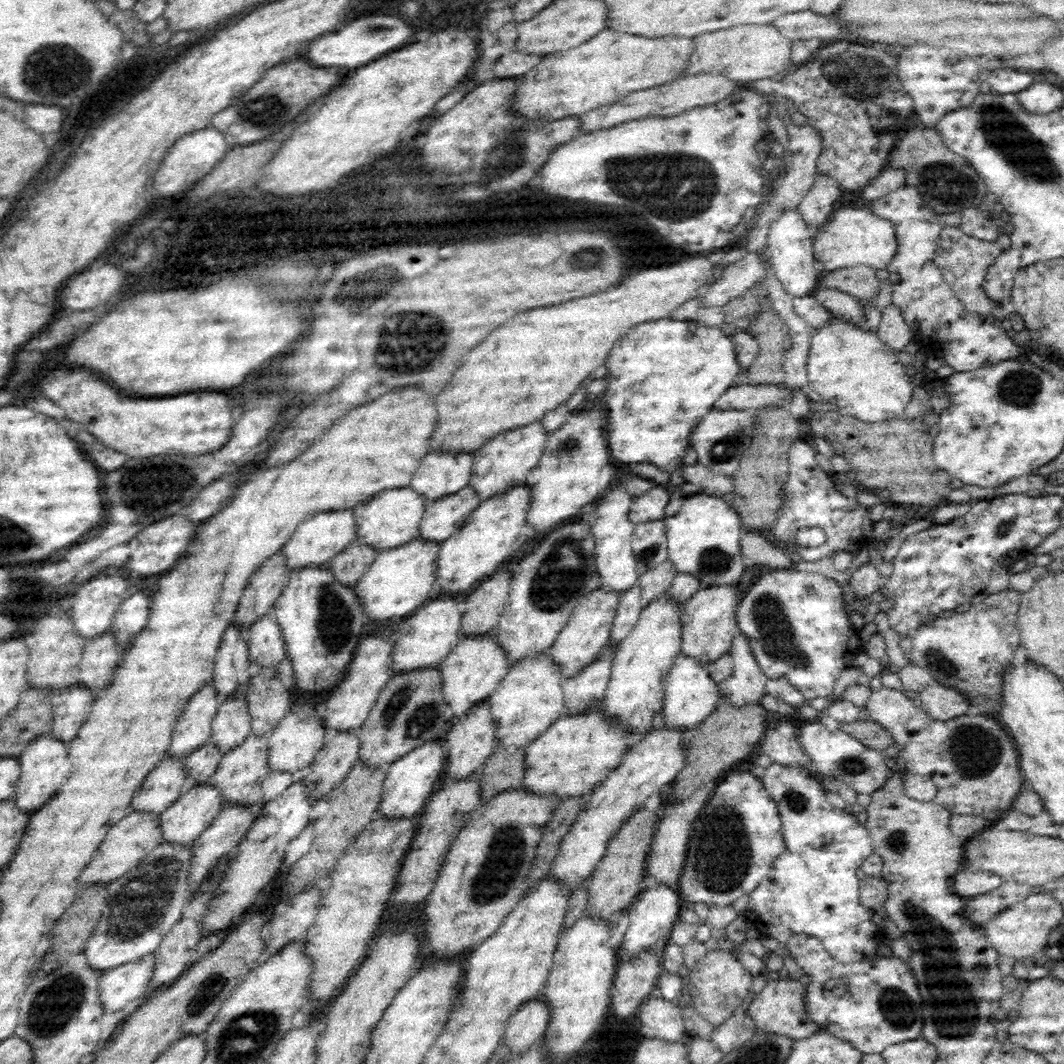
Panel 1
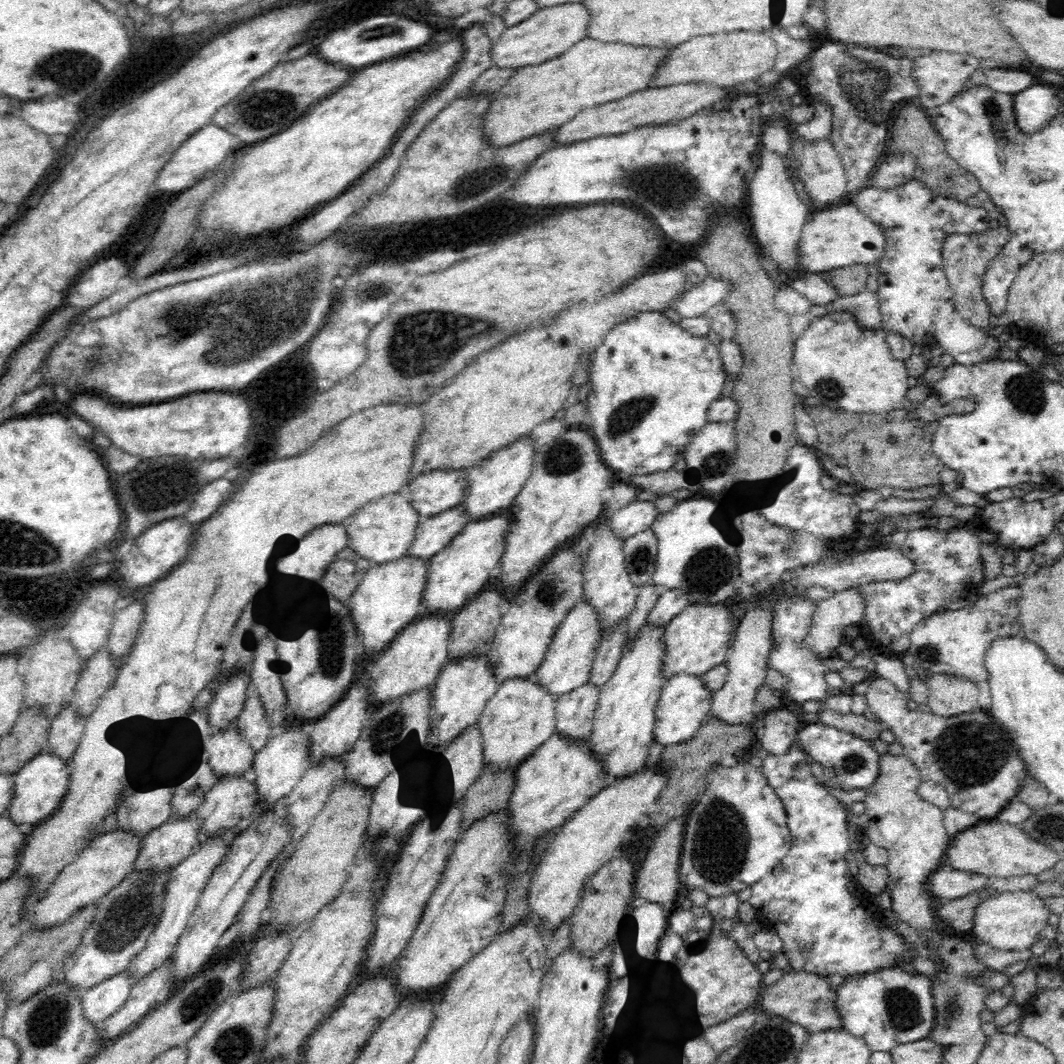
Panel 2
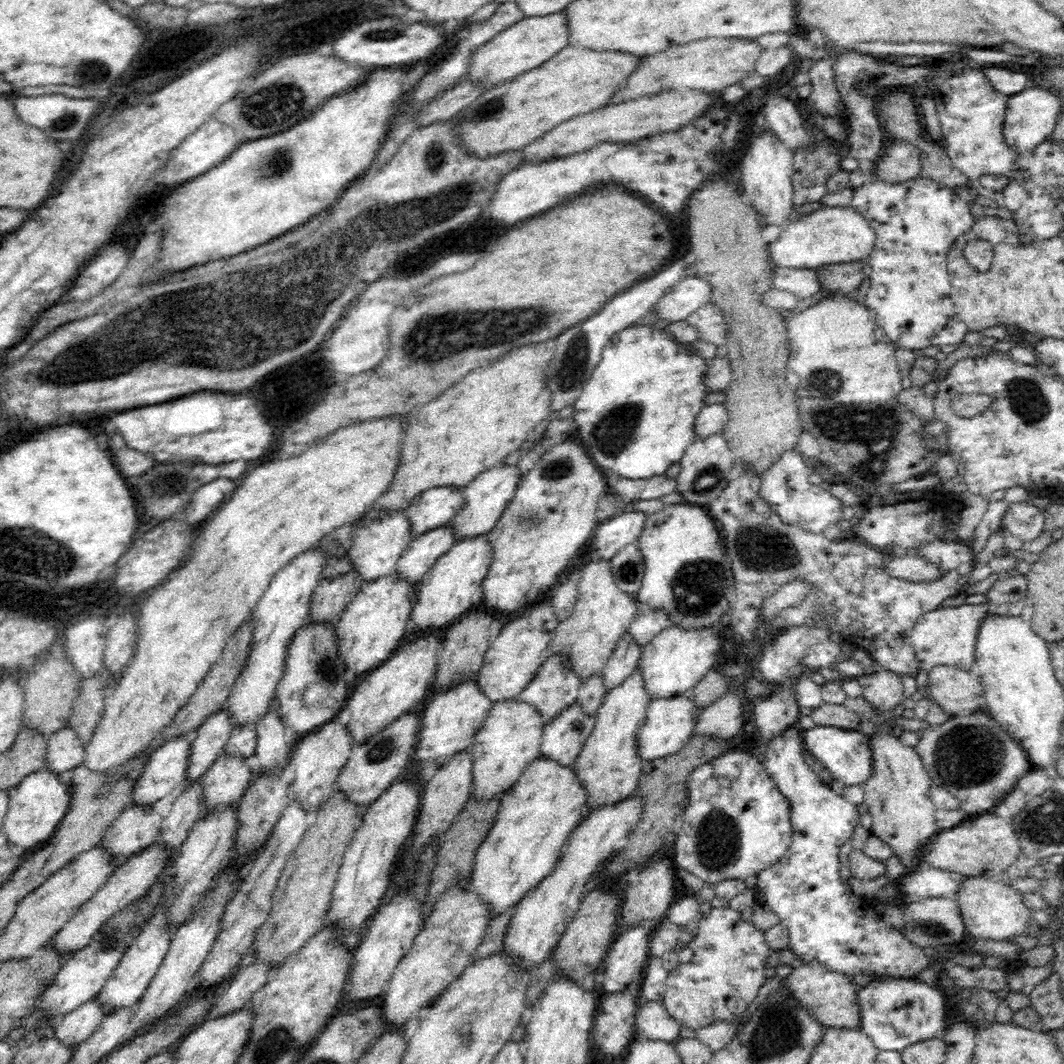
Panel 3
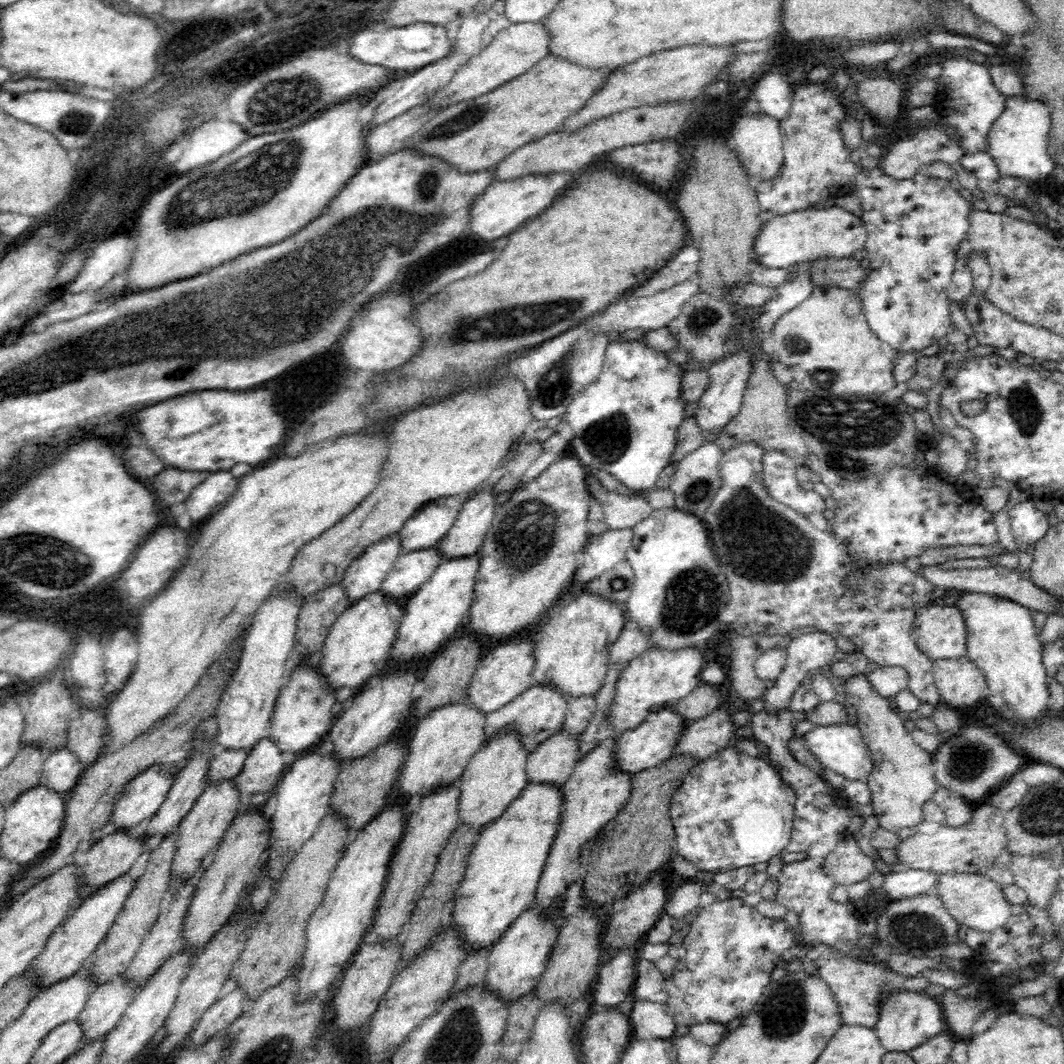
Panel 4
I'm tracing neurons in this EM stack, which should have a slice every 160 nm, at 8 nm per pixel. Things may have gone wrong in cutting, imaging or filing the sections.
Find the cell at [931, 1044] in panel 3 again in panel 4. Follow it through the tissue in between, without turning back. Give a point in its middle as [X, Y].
[936, 1052]

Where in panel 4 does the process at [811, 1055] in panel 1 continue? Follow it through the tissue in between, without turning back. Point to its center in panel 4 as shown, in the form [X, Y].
[854, 1059]

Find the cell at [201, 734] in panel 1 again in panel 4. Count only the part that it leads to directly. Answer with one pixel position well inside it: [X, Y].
[141, 799]

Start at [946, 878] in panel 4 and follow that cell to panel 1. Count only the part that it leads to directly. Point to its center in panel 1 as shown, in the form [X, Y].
[1022, 930]

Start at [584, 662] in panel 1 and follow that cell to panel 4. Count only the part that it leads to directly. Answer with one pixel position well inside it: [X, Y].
[540, 712]

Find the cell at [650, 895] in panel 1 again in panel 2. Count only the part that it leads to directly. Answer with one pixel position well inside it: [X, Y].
[646, 923]

